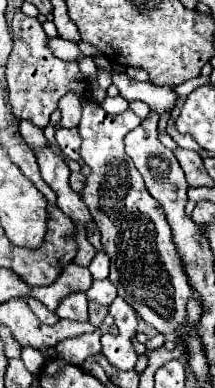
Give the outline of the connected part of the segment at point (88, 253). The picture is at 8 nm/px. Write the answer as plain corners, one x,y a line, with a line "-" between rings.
77,227
77,241
79,241
79,253
77,253
77,257
75,257
73,263
83,265
83,267
89,267
89,263
93,261
97,249
87,241
87,235
83,233
81,227

